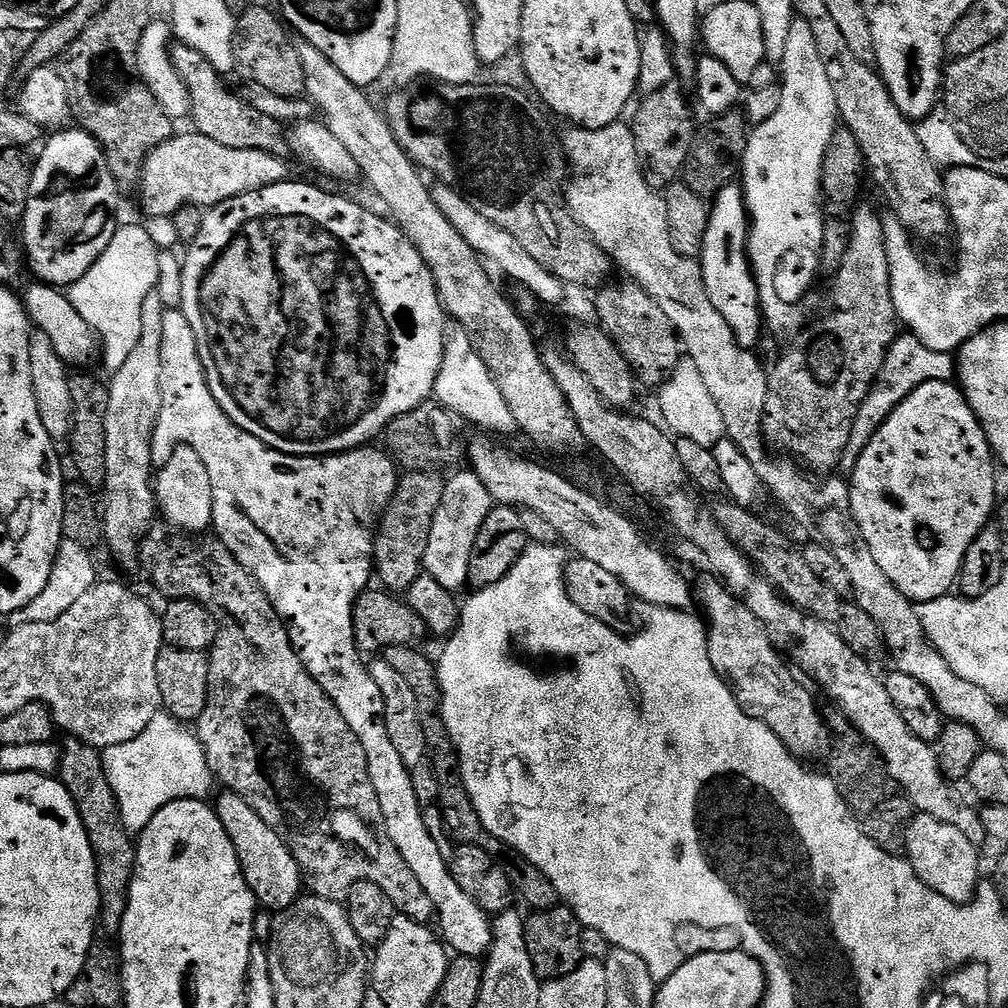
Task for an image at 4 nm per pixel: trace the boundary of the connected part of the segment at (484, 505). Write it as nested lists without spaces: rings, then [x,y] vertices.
[[[471,470],[460,472],[457,476],[447,477],[442,502],[434,514],[434,522],[430,526],[430,538],[426,542],[426,554],[424,555],[423,571],[434,578],[442,587],[449,590],[457,590],[468,582],[468,567],[470,566],[470,554],[474,550],[474,538],[478,538],[478,530],[482,530],[482,522],[486,522],[486,514],[494,507],[492,496],[482,486],[482,482],[476,473]]]

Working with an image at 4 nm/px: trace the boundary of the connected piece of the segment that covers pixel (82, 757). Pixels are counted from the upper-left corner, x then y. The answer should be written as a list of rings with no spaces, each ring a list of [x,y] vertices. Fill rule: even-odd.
[[[68,738],[65,741],[64,748],[62,744],[62,751],[59,753],[58,779],[66,786],[70,798],[74,798],[74,806],[78,806],[82,826],[86,826],[86,834],[94,850],[100,895],[99,927],[116,934],[119,933],[122,918],[126,914],[128,891],[136,865],[136,845],[122,822],[118,798],[114,798],[110,778],[106,778],[102,752],[80,740]]]

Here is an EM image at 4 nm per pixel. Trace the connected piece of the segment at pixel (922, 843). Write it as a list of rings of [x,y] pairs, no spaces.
[[[920,814],[908,825],[904,834],[904,848],[906,858],[914,866],[918,878],[922,878],[930,890],[942,894],[942,898],[955,904],[966,904],[975,897],[982,883],[980,856],[976,853],[979,852],[977,845],[972,844],[970,838],[962,834],[962,830],[933,816]]]

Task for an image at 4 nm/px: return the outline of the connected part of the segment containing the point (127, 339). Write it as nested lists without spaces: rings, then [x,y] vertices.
[[[139,223],[117,227],[110,246],[102,250],[98,262],[67,289],[66,295],[99,339],[102,361],[109,373],[121,369],[123,362],[137,345],[142,331],[142,302],[159,282],[158,256],[161,249],[150,240]]]

